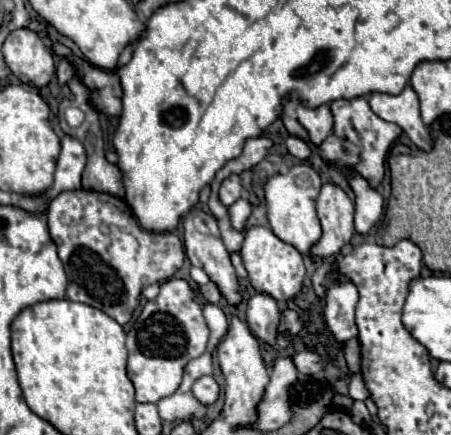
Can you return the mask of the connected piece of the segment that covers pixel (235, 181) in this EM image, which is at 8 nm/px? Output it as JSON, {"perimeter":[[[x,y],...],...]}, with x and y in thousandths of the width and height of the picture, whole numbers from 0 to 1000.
{"perimeter":[[[512,402],[503,407],[494,421],[490,421],[490,434],[486,434],[486,462],[499,471],[499,476],[512,476],[530,453],[534,453],[534,411],[530,402]]]}

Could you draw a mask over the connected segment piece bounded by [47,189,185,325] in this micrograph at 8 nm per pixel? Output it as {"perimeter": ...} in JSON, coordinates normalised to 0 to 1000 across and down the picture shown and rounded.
{"perimeter":[[[149,439],[109,471],[109,536],[153,637],[149,683],[233,715],[277,747],[308,701],[317,637],[379,637],[410,595],[388,536],[330,536],[308,522],[290,476],[251,448],[211,439]]]}

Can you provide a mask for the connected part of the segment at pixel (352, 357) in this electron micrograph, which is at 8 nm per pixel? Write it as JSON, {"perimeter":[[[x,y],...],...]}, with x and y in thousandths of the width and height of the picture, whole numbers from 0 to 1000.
{"perimeter":[[[774,779],[761,789],[761,816],[769,825],[778,857],[796,853],[796,807],[800,807],[800,789],[792,779]]]}

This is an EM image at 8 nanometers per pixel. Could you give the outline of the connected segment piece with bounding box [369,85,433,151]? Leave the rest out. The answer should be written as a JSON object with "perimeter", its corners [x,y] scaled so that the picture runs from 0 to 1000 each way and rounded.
{"perimeter":[[[907,195],[885,218],[827,214],[818,223],[818,241],[845,274],[880,283],[929,343],[951,347],[960,338],[951,301],[929,264],[925,214]]]}

